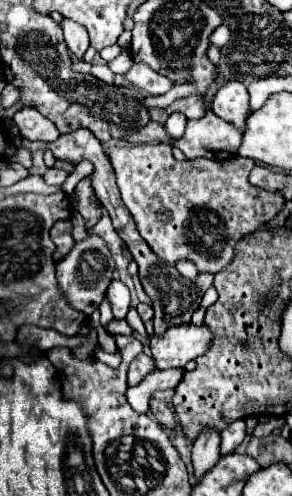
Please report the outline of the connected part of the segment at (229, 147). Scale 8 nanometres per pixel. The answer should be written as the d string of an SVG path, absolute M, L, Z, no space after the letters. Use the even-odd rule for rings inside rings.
M212 111L205 113L200 121L190 121L186 127L186 135L176 143L176 147L188 157L212 157L212 159L228 159L236 155L242 143L242 135L238 129L214 115Z

